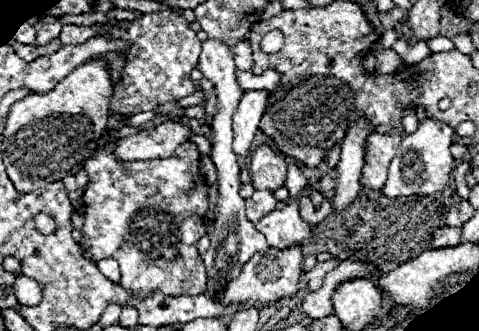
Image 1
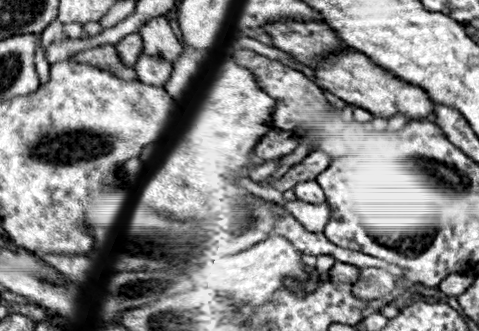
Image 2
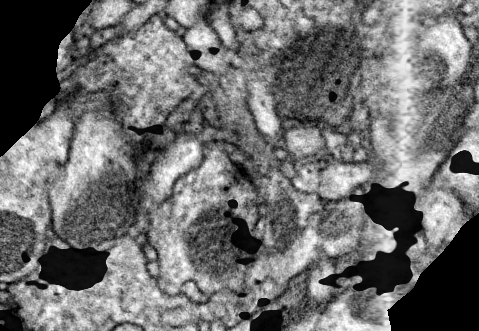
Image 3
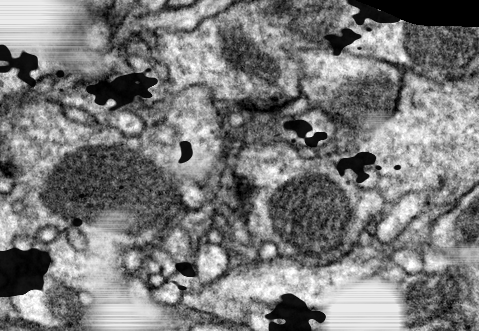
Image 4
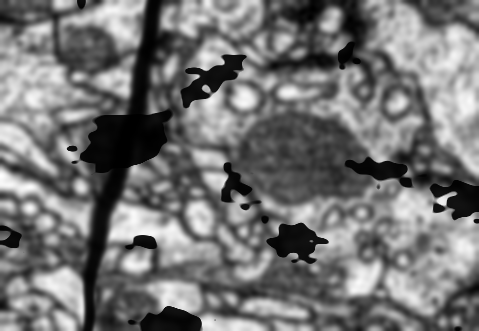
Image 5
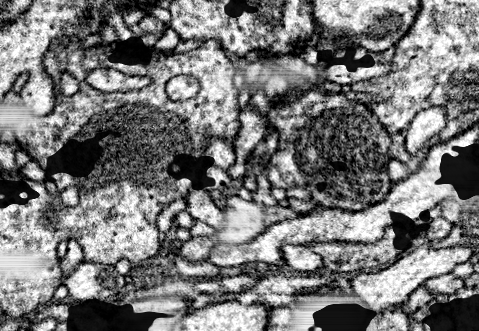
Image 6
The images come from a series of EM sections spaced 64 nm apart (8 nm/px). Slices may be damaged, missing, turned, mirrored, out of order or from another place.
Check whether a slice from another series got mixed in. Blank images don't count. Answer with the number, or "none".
2

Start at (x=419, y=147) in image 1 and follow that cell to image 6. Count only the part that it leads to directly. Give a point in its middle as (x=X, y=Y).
(x=91, y=282)

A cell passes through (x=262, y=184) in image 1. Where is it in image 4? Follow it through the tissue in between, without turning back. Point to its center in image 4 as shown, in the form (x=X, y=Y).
(x=176, y=244)

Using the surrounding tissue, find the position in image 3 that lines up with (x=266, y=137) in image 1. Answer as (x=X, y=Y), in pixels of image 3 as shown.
(x=288, y=111)

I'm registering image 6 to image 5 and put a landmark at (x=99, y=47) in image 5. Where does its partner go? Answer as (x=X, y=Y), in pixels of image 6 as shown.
(x=367, y=33)

